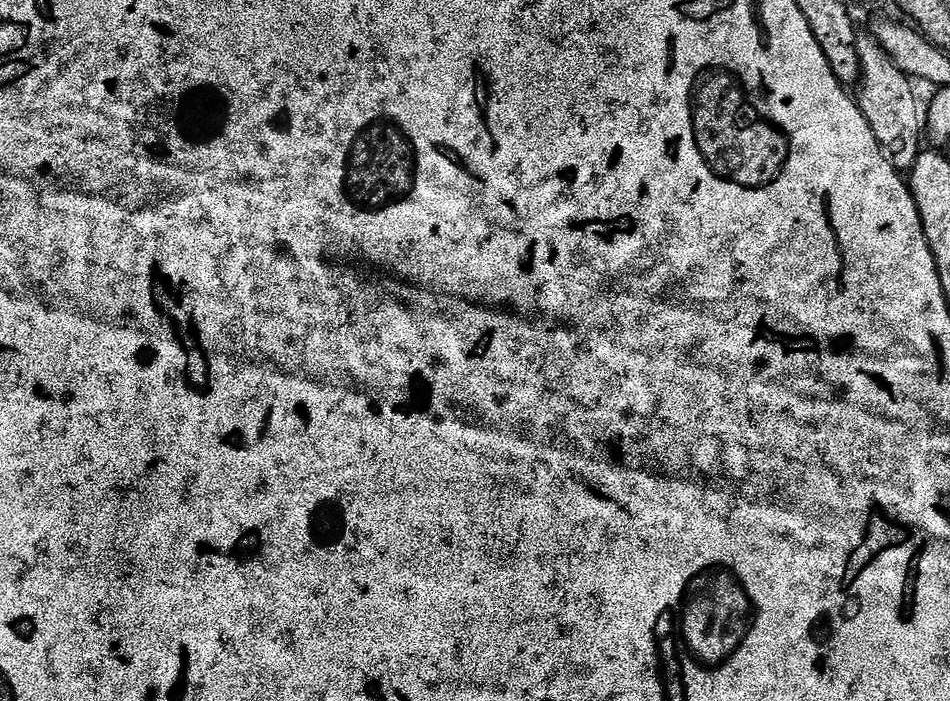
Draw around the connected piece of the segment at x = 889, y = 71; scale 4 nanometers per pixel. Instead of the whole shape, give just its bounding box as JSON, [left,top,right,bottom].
[856,35,922,173]

